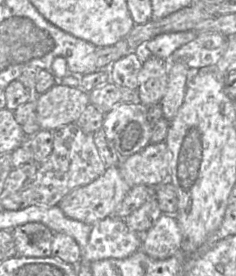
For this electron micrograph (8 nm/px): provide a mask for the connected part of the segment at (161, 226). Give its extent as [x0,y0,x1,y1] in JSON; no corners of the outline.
[141,214,182,259]

